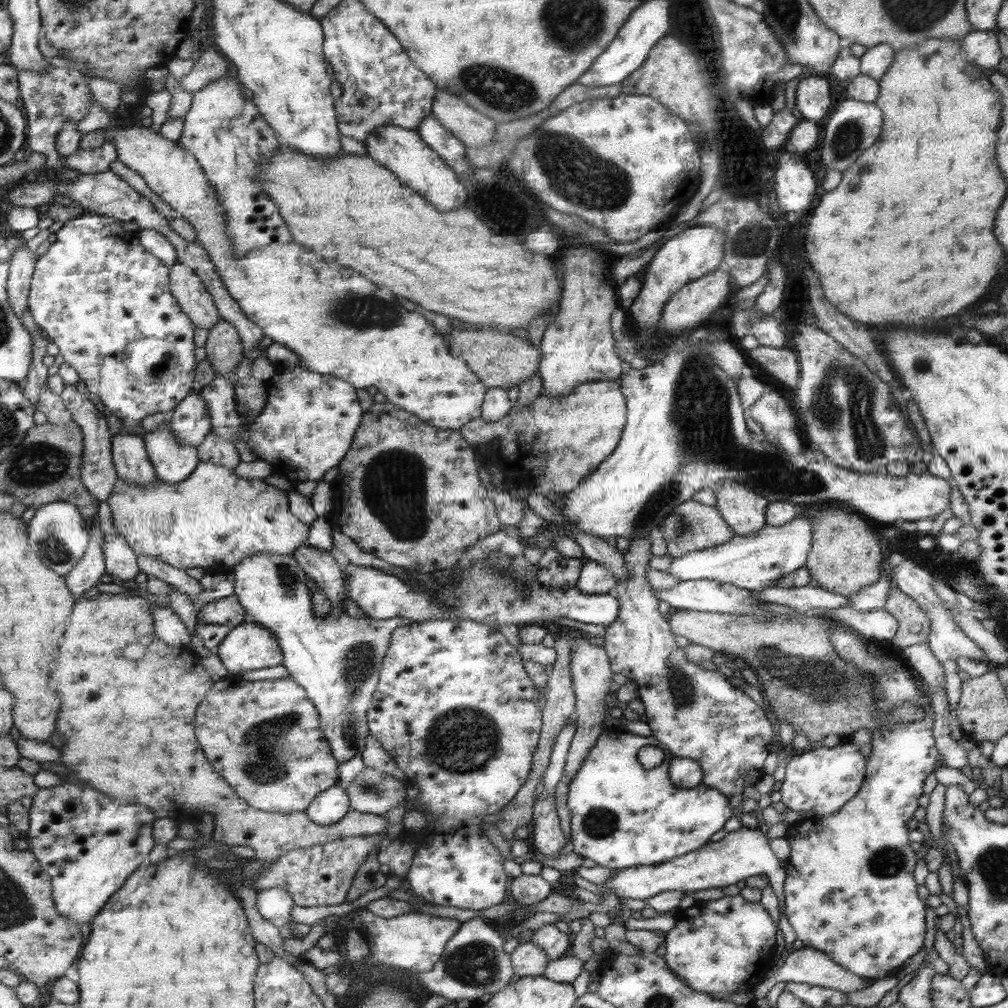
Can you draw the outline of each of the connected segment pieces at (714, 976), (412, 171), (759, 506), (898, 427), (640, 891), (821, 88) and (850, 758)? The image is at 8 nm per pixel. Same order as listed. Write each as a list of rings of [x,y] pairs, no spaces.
[[[742,895],[723,896],[718,900],[696,902],[692,907],[676,912],[676,916],[675,926],[667,932],[665,937],[666,964],[670,965],[670,968],[673,968],[673,971],[677,972],[678,976],[682,977],[682,980],[686,980],[686,984],[689,984],[690,988],[693,988],[696,992],[708,994],[746,994],[749,992],[753,995],[754,987],[758,986],[764,978],[767,978],[766,972],[772,969],[772,956],[770,954],[774,952],[774,944],[776,944],[776,924],[774,924],[773,916],[765,905],[761,901],[746,900]]]
[[[384,125],[378,127],[377,131],[369,132],[364,145],[370,157],[394,171],[403,185],[418,191],[420,196],[424,196],[440,212],[450,212],[454,208],[466,206],[470,194],[468,186],[460,183],[454,169],[414,129],[402,128],[402,125]]]
[[[728,478],[728,480],[722,480],[714,491],[717,498],[715,506],[735,535],[746,536],[760,531],[762,527],[767,525],[765,512],[769,506],[769,500],[759,495],[758,492],[751,489],[748,485]]]
[[[801,324],[796,327],[796,348],[801,363],[801,378],[796,386],[794,408],[798,412],[800,423],[806,426],[804,432],[811,442],[815,442],[826,458],[840,468],[850,469],[856,473],[885,473],[888,462],[909,462],[920,446],[920,438],[916,440],[916,432],[908,428],[900,414],[898,402],[892,406],[888,386],[851,352],[846,352],[834,338],[830,337],[817,325]]]
[[[743,827],[738,831],[726,833],[725,838],[720,841],[706,843],[704,846],[698,847],[697,851],[669,860],[668,863],[616,870],[613,876],[601,884],[602,892],[605,893],[611,889],[622,899],[648,900],[661,892],[682,891],[692,894],[697,890],[706,890],[706,888],[724,888],[731,884],[741,884],[744,879],[749,879],[750,876],[764,874],[778,895],[778,905],[783,913],[786,868],[783,861],[776,857],[770,847],[771,836],[760,830]]]
[[[808,73],[796,86],[795,100],[803,120],[821,125],[831,112],[830,85],[825,77]]]
[[[844,740],[834,748],[816,748],[803,753],[789,754],[785,778],[779,784],[781,801],[790,811],[813,812],[818,816],[830,816],[838,812],[857,792],[866,776],[866,758],[859,748]]]

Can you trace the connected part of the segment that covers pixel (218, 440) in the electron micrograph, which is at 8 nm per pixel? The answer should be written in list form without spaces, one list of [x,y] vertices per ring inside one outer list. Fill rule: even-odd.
[[[210,431],[197,446],[199,462],[210,462],[234,469],[241,461],[235,445],[219,434]]]

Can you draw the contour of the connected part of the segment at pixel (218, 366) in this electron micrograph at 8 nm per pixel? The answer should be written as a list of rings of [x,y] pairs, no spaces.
[[[224,319],[209,329],[206,360],[212,363],[218,377],[231,378],[233,368],[244,357],[240,334],[230,321]]]

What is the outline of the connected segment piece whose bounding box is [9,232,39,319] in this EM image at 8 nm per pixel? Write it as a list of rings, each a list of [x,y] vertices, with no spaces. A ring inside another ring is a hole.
[[[24,232],[17,233],[15,236],[24,243],[24,246],[15,250],[14,253],[9,279],[9,293],[15,311],[22,319],[24,312],[29,309],[30,293],[33,289],[32,285],[39,259],[34,256],[32,248],[28,246],[28,240],[24,238]]]

